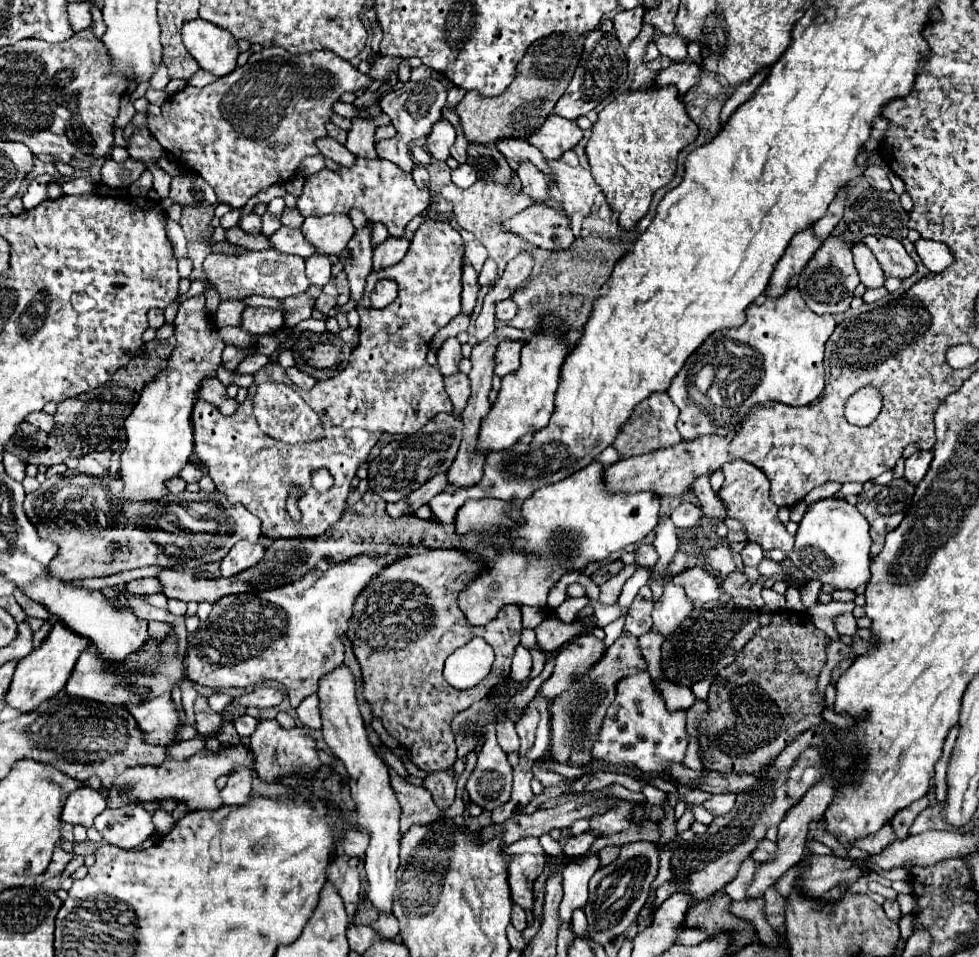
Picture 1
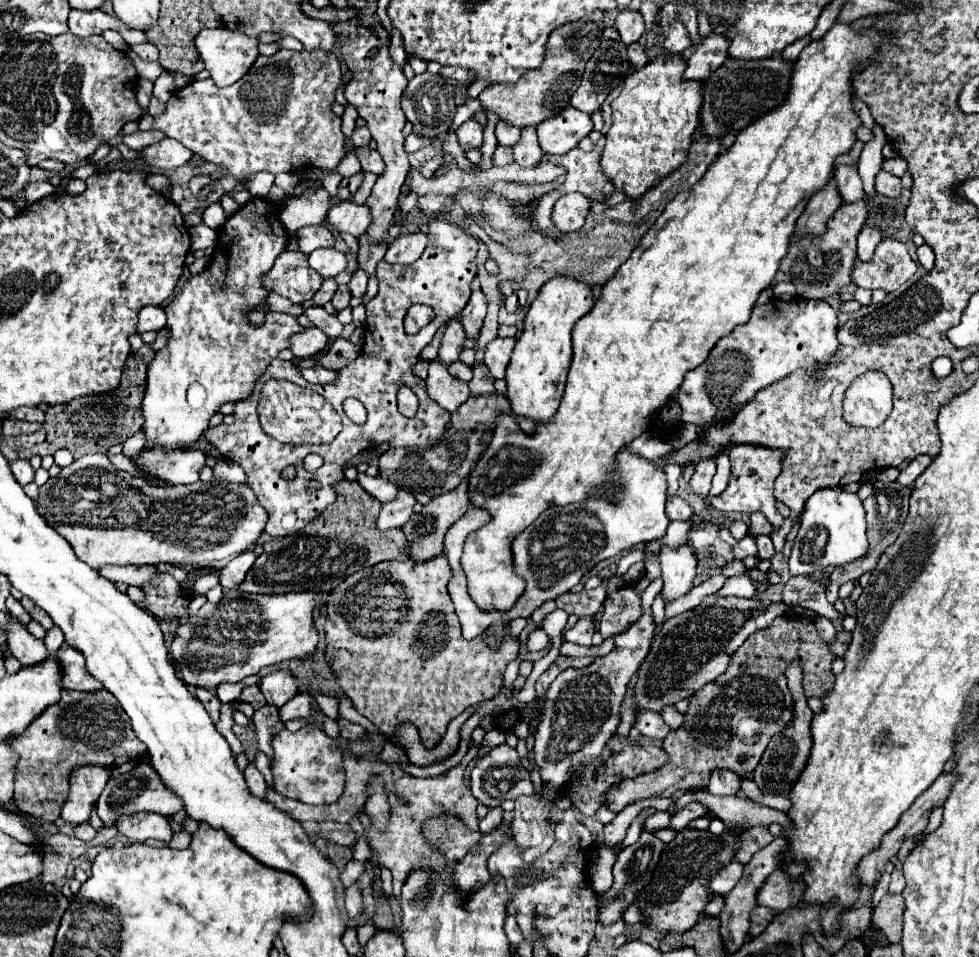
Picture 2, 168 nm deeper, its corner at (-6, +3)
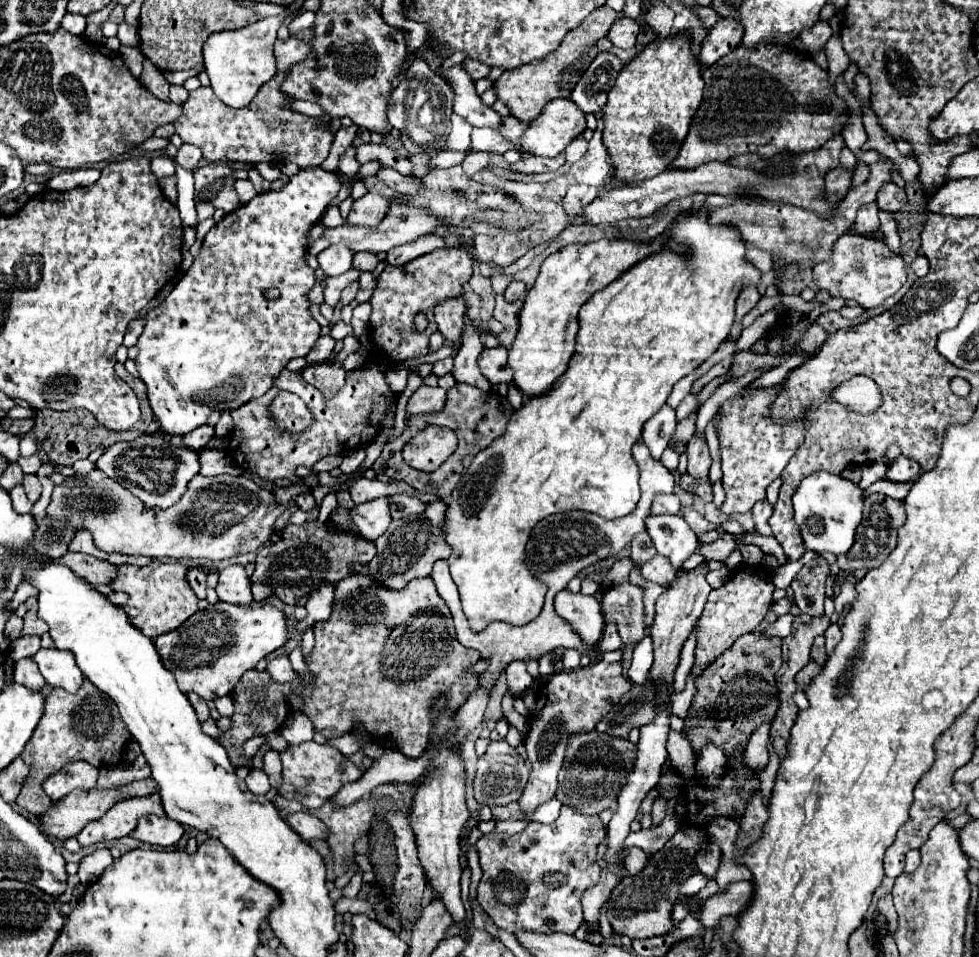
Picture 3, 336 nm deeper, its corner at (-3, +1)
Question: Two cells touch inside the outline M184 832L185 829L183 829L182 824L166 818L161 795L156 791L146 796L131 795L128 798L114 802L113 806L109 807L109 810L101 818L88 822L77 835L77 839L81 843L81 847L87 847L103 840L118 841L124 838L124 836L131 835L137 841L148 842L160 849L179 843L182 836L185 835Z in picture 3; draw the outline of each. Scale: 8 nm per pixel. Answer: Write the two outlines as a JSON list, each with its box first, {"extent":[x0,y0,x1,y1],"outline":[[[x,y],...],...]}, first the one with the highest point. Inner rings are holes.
[{"extent":[77,791,166,847],"outline":[[[158,791],[146,796],[131,795],[114,802],[101,818],[92,820],[83,827],[77,835],[78,842],[81,847],[87,847],[103,840],[118,841],[131,835],[139,818],[146,815],[166,817]]]},{"extent":[131,815,185,849],"outline":[[[146,815],[139,818],[136,828],[131,836],[140,842],[148,842],[158,849],[171,847],[180,842],[184,836],[185,829],[179,822],[169,818],[154,815]]]}]

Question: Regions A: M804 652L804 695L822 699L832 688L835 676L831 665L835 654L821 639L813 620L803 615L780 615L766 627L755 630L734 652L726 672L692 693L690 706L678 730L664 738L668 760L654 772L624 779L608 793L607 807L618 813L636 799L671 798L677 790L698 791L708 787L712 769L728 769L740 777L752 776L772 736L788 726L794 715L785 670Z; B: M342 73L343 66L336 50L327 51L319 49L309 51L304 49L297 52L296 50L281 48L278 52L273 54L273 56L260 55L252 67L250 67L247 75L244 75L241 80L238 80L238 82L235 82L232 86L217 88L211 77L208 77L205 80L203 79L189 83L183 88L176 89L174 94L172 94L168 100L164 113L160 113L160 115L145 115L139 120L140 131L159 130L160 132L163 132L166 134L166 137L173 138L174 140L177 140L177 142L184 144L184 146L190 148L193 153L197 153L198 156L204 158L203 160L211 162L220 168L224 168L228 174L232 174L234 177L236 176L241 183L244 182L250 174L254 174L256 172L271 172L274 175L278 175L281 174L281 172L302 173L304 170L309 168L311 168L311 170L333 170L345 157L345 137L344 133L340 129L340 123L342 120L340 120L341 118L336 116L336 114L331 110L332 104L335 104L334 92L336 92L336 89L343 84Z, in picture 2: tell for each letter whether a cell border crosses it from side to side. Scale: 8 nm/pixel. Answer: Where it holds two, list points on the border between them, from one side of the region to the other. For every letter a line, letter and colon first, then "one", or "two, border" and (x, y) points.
A: one
B: one

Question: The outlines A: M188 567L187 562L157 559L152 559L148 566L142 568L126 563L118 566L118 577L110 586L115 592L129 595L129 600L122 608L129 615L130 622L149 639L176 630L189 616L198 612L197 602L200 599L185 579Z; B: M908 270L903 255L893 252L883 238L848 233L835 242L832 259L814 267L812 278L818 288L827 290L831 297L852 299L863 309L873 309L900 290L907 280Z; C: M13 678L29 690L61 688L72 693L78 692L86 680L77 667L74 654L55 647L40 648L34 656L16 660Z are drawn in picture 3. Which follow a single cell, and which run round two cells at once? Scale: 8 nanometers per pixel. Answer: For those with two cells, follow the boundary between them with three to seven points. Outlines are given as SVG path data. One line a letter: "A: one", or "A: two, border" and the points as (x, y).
A: one
B: one
C: two, border (32, 656), (40, 672), (47, 687)

